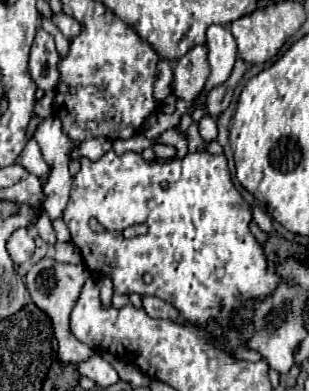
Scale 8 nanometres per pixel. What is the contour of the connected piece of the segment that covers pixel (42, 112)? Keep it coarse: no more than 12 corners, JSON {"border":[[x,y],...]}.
{"border":[[54,91],[45,92],[36,102],[34,114],[46,118],[53,114]]}

